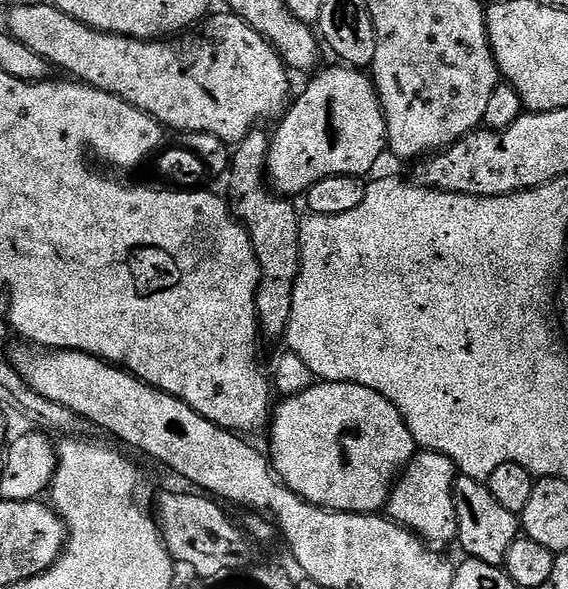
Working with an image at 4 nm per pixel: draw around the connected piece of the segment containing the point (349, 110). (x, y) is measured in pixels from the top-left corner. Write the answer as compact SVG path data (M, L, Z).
M348 66L336 67L325 69L322 67L312 77L314 80L302 90L301 97L297 101L294 99L284 115L280 117L282 120L277 133L275 131L272 133L269 141L269 157L265 163L267 179L273 191L286 198L300 197L308 192L311 186L315 186L315 182L323 178L368 177L370 175L368 172L380 162L381 155L386 155L385 115L381 109L381 101L377 98L376 86L362 69Z

